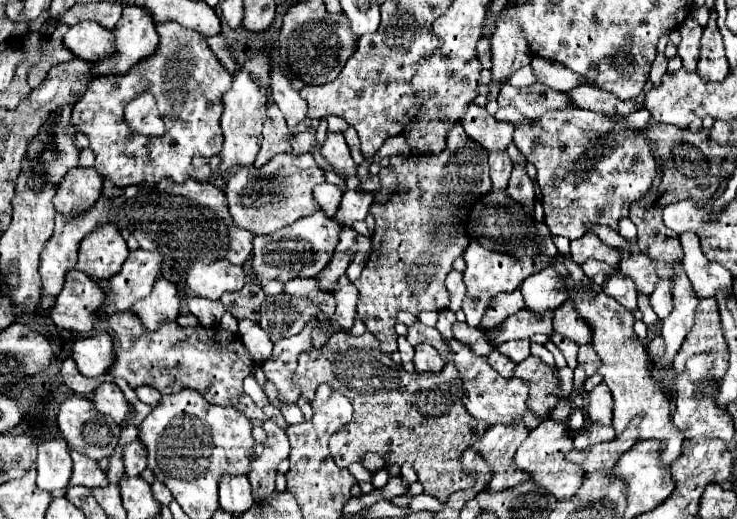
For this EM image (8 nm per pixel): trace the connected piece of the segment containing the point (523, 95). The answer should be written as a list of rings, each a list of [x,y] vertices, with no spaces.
[[[505,83],[499,91],[497,102],[500,107],[515,105],[525,119],[541,119],[547,109],[563,109],[569,105],[569,97],[561,91],[555,91],[545,85],[529,85],[523,89],[515,89]]]

